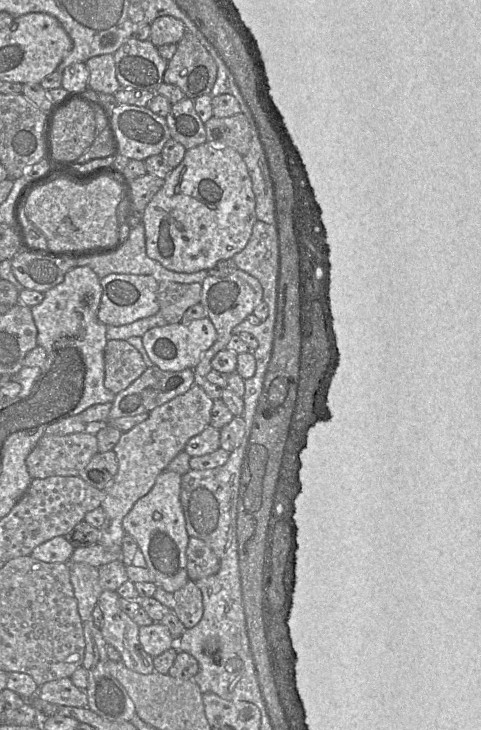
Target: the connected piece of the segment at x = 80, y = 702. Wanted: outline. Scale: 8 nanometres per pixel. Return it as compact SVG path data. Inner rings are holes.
M62 678L41 685L36 696L52 704L80 708L88 707L86 692L77 688L70 678Z

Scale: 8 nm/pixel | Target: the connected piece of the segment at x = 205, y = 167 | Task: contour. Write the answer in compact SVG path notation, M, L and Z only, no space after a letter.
M205 142L186 150L181 163L166 176L162 187L142 212L146 254L175 272L208 271L219 261L231 259L245 248L257 220L256 199L243 156L230 147Z

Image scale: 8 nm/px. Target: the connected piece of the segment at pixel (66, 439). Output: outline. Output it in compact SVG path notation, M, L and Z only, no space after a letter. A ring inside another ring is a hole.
M93 432L62 436L45 433L26 458L26 466L32 479L80 476L98 452L97 438Z

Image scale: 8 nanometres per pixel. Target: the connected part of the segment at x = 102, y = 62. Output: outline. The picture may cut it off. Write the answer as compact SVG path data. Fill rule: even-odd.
M112 54L92 57L85 64L89 70L89 88L97 93L112 95L121 88L116 78L115 61Z

